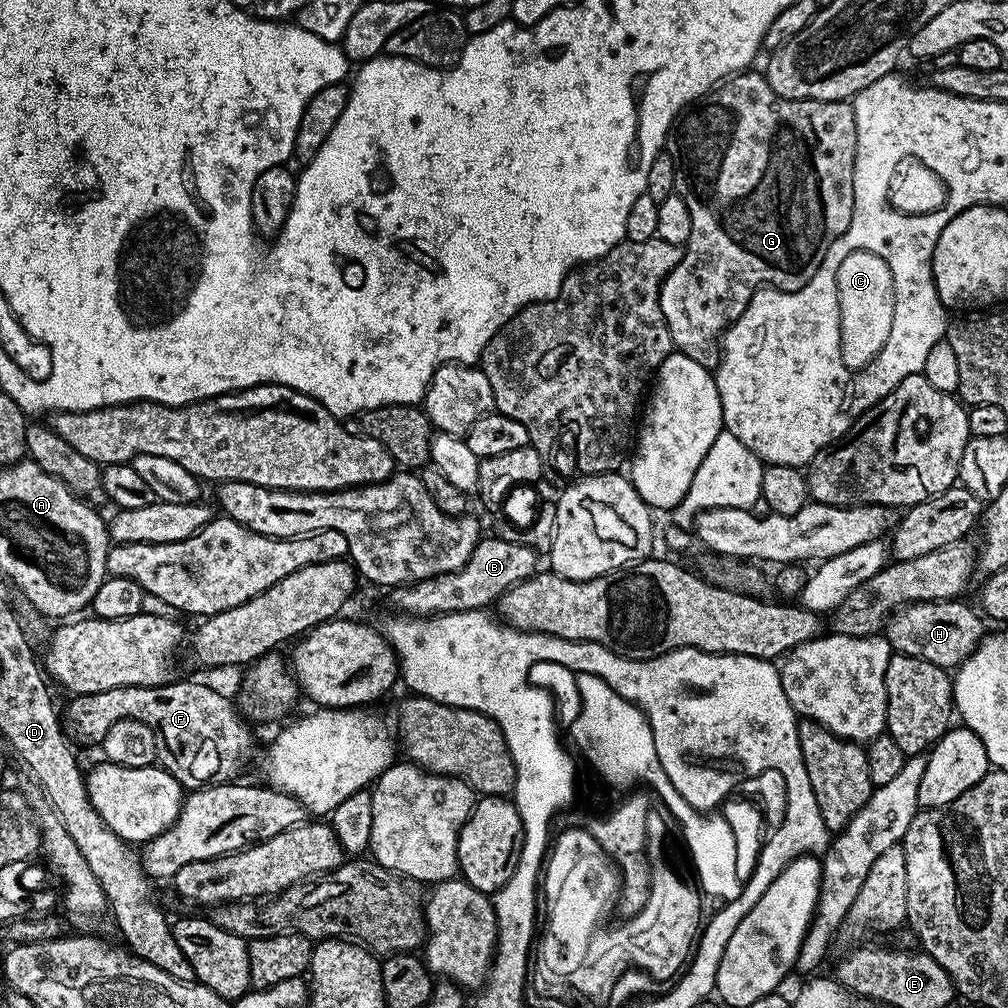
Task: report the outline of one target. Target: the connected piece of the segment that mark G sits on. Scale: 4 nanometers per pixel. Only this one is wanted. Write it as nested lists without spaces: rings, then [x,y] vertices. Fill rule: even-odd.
[[[745,70],[736,73],[735,76],[728,77],[727,80],[716,85],[711,92],[707,92],[705,96],[700,96],[693,102],[687,104],[681,112],[674,118],[674,122],[668,131],[666,141],[666,151],[670,154],[670,158],[674,162],[674,192],[682,198],[682,202],[686,202],[686,207],[690,209],[690,238],[688,243],[683,245],[684,253],[682,254],[682,262],[678,262],[678,266],[674,266],[674,270],[670,270],[670,274],[662,282],[660,287],[660,305],[662,306],[662,318],[666,318],[666,326],[670,330],[670,338],[675,351],[686,354],[686,358],[694,358],[694,362],[698,362],[698,366],[714,370],[720,364],[720,353],[722,351],[722,337],[727,332],[731,324],[735,324],[738,318],[742,318],[742,314],[746,310],[746,306],[750,306],[752,296],[759,292],[761,288],[779,288],[781,292],[793,292],[802,286],[806,286],[806,282],[810,282],[810,278],[814,278],[814,274],[818,270],[818,266],[822,266],[822,258],[826,258],[826,250],[830,250],[832,243],[840,237],[844,231],[850,226],[850,218],[854,210],[854,158],[856,157],[856,123],[854,122],[854,110],[851,103],[842,100],[791,100],[790,98],[782,98],[778,94],[774,94],[774,90],[770,90],[770,82],[767,75],[760,76],[753,70]]]

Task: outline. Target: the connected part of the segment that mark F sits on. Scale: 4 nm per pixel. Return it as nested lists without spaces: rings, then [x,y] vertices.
[[[178,680],[158,688],[135,684],[85,696],[73,695],[69,699],[72,701],[68,704],[68,720],[78,739],[96,742],[104,741],[114,722],[142,721],[150,726],[156,739],[159,767],[169,772],[185,790],[235,781],[244,764],[252,760],[252,732],[244,725],[245,717],[218,689],[196,680]]]

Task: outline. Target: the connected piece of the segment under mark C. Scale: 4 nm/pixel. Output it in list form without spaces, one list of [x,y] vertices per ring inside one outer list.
[[[868,249],[844,256],[837,274],[840,310],[840,350],[843,364],[850,370],[865,368],[890,336],[893,325],[893,275],[887,262]]]

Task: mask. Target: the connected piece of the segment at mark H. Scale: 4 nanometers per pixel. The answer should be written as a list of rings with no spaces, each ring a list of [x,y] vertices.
[[[933,600],[931,604],[905,604],[886,621],[886,639],[897,653],[917,656],[945,670],[955,670],[976,651],[982,639],[982,616],[975,607],[967,608],[955,600]]]

